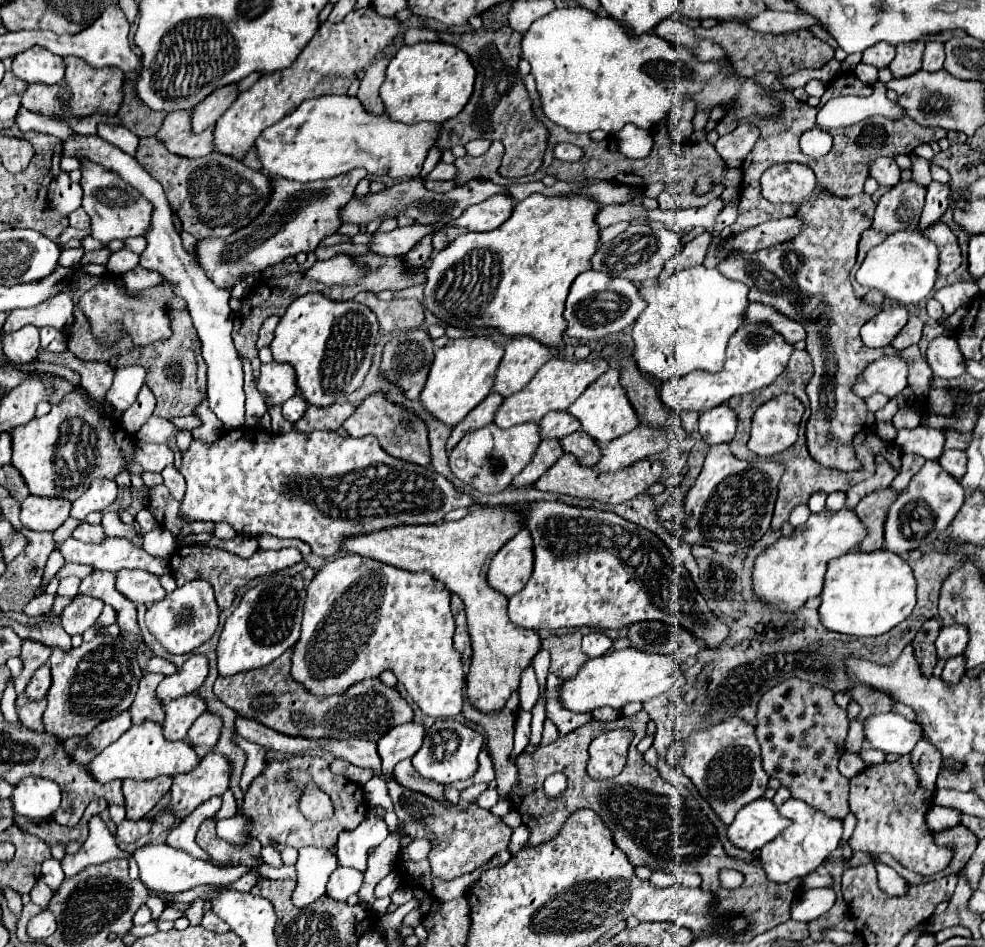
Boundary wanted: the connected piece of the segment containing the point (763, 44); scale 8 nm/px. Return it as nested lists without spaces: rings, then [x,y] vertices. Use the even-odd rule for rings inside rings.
[[[719,22],[711,30],[699,26],[695,28],[695,34],[699,38],[709,38],[717,42],[725,50],[729,62],[735,66],[735,72],[739,76],[755,76],[763,70],[789,76],[801,68],[821,68],[833,58],[833,48],[812,35],[809,30],[799,30],[791,34],[761,34],[737,22]]]

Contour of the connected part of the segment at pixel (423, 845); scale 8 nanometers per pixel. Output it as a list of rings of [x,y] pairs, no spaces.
[[[413,840],[405,850],[401,850],[399,860],[401,860],[401,858],[405,858],[405,860],[411,858],[413,862],[417,862],[417,860],[427,858],[431,850],[433,850],[433,844],[431,844],[429,840]]]

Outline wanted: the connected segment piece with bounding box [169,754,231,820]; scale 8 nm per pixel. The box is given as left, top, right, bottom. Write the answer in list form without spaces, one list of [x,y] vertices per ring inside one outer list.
[[[207,754],[193,772],[173,778],[169,812],[175,818],[187,818],[211,796],[221,796],[229,790],[229,774],[231,764],[227,758],[221,754]]]

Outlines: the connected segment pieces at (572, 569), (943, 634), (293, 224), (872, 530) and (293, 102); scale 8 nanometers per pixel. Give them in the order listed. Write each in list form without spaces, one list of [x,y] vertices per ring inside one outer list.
[[[525,502],[515,504],[513,508],[523,514],[523,528],[531,532],[535,556],[529,582],[509,600],[509,618],[513,624],[531,630],[579,626],[621,630],[635,622],[657,620],[691,630],[691,634],[695,634],[705,648],[719,648],[729,638],[729,626],[709,610],[689,572],[653,532],[631,524],[613,512],[575,508],[563,502]]]
[[[943,626],[937,636],[937,658],[947,660],[963,654],[967,646],[967,628],[965,626]]]
[[[357,168],[349,174],[317,180],[317,182],[291,182],[279,176],[271,176],[271,204],[263,208],[263,214],[255,218],[247,228],[237,230],[227,238],[205,238],[197,244],[197,260],[209,278],[219,288],[235,286],[243,274],[255,274],[267,266],[275,266],[285,258],[297,256],[299,252],[313,252],[325,236],[339,230],[339,210],[353,198],[355,186],[367,176],[367,170]]]
[[[885,488],[885,490],[869,494],[857,504],[855,514],[861,518],[861,522],[867,528],[867,536],[857,548],[859,552],[875,552],[883,548],[883,522],[885,522],[887,508],[895,500],[895,496],[897,496],[895,490]]]
[[[373,6],[349,12],[343,22],[323,22],[317,34],[303,48],[299,58],[285,70],[261,76],[247,92],[241,92],[227,112],[217,120],[213,130],[215,152],[243,160],[249,148],[255,146],[259,126],[271,126],[291,114],[303,100],[323,94],[347,94],[349,84],[371,64],[399,32],[395,18],[385,18]]]

